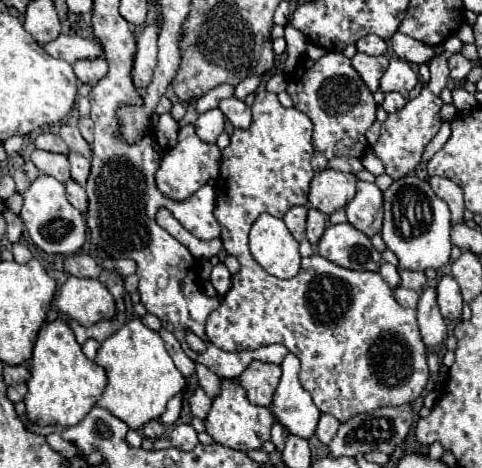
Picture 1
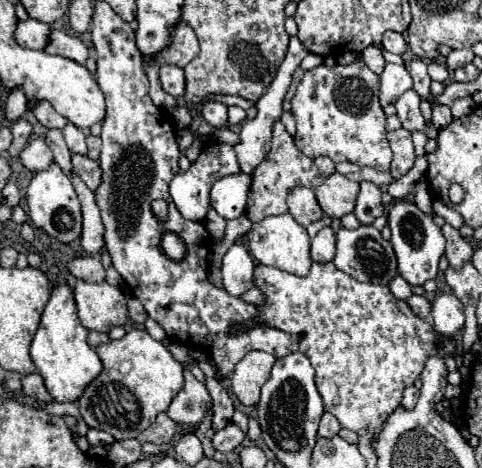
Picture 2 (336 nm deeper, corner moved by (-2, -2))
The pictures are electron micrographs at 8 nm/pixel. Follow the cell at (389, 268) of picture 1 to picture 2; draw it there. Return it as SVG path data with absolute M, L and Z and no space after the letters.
M395 276L391 282L389 282L389 290L393 292L395 298L399 300L407 300L413 292L411 292L411 286L401 278L401 276Z

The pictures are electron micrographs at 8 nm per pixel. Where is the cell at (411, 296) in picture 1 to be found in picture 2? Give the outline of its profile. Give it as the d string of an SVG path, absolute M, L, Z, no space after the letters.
M411 296L407 300L409 308L419 316L419 318L429 318L431 314L431 302L425 298L425 296Z

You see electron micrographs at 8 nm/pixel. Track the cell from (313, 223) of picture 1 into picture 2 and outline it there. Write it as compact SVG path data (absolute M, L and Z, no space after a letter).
M323 228L311 240L311 258L313 262L331 262L335 258L335 234L331 228Z

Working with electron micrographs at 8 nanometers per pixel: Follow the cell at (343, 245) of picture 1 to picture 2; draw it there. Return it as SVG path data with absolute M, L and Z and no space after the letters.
M359 226L357 230L341 228L337 232L337 254L333 264L359 282L389 284L397 276L397 260L391 244L373 226Z

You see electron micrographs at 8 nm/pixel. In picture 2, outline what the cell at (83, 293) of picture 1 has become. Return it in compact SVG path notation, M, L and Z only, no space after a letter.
M77 280L75 302L81 324L87 330L109 332L113 326L121 326L127 320L127 302L117 286L107 282L91 284Z

